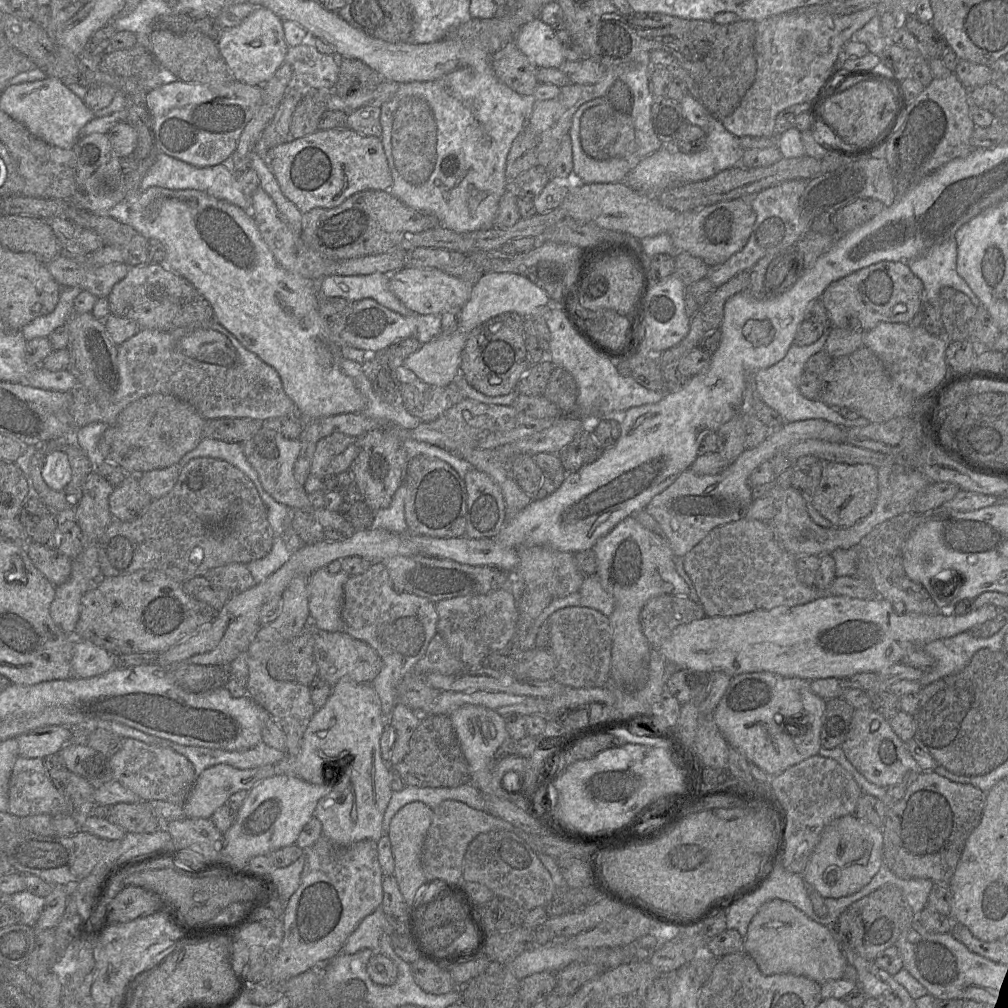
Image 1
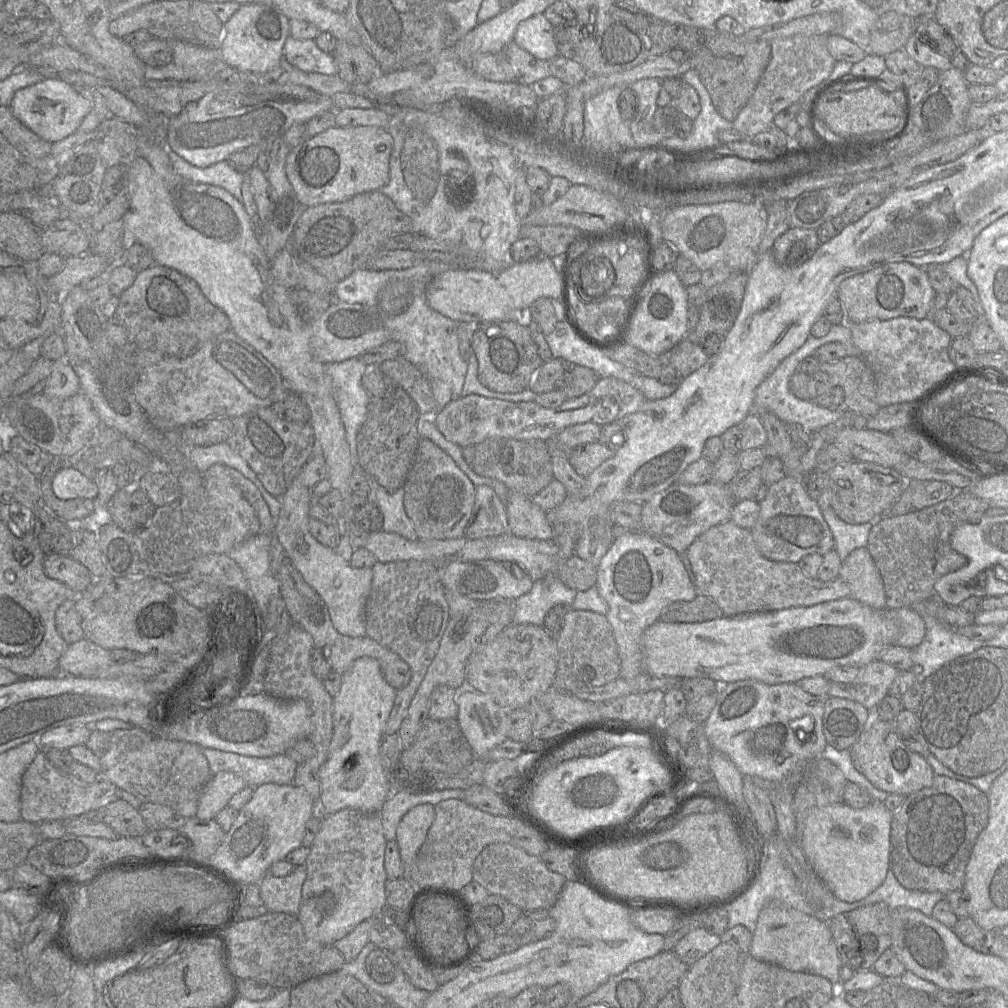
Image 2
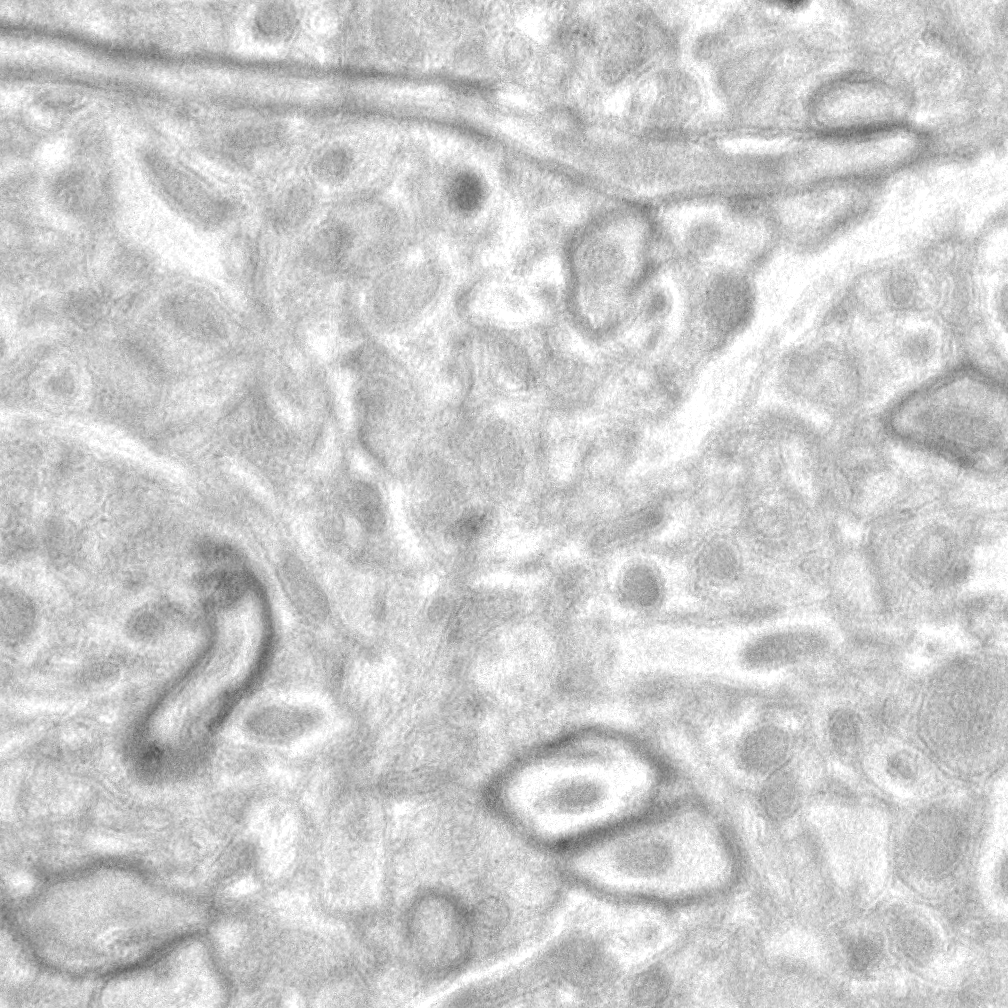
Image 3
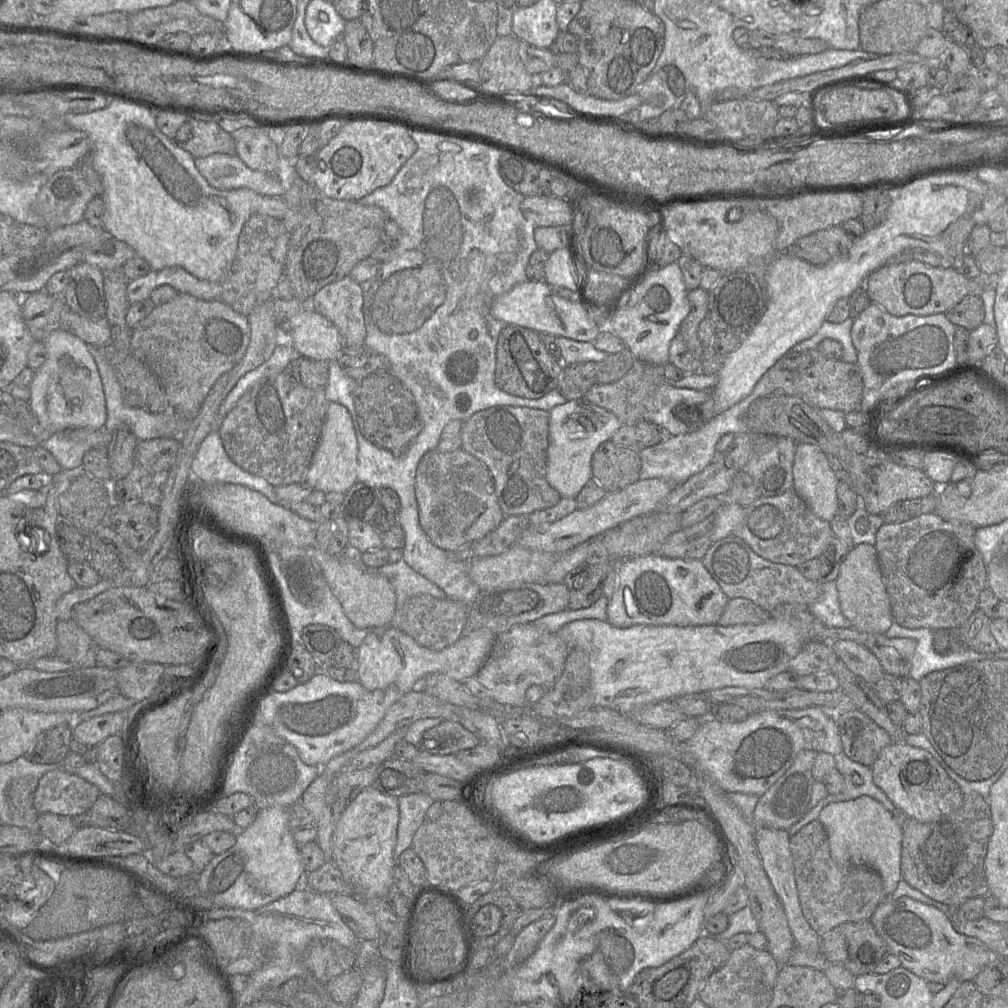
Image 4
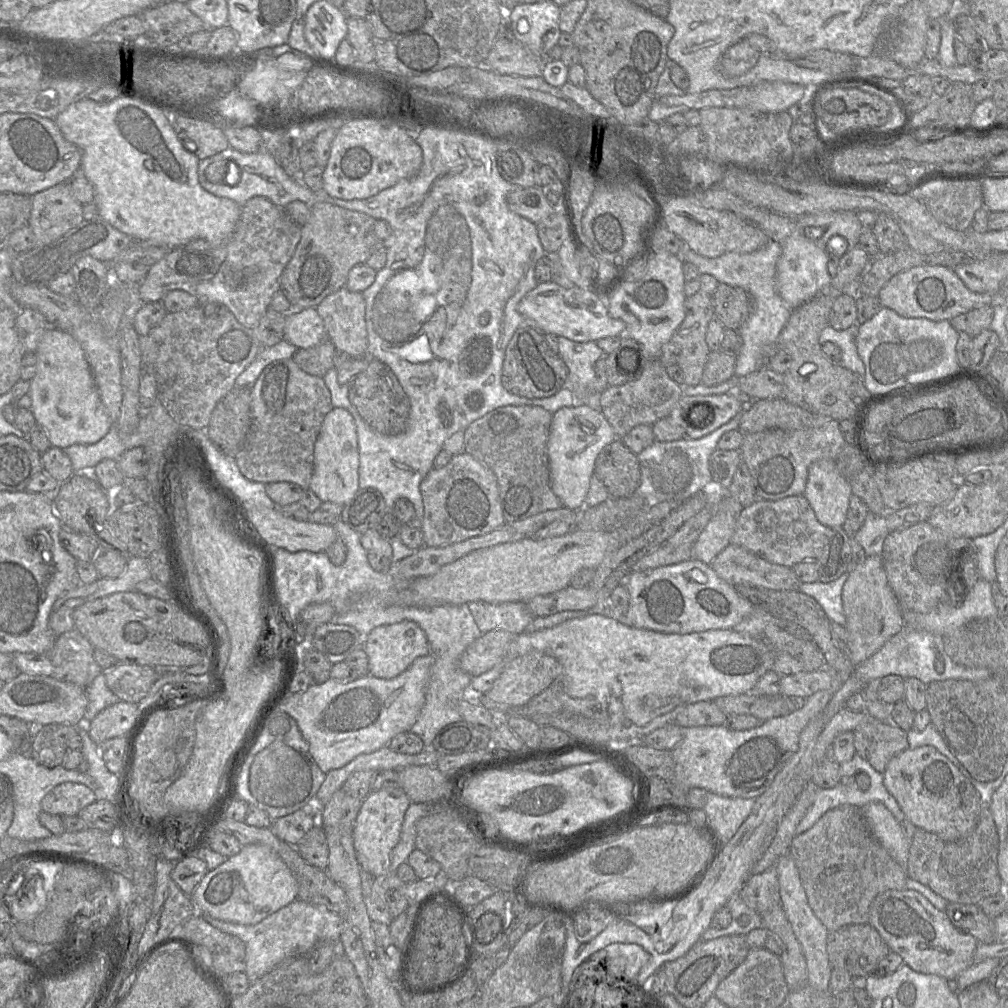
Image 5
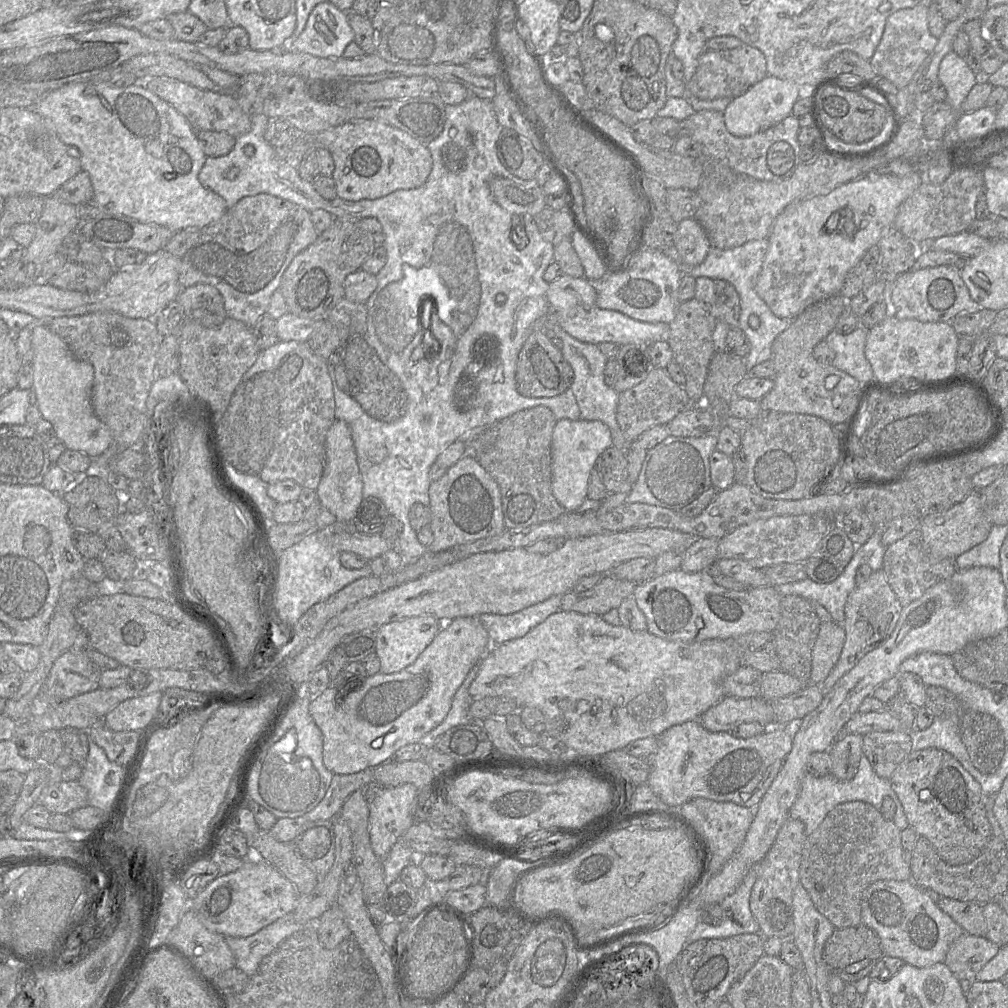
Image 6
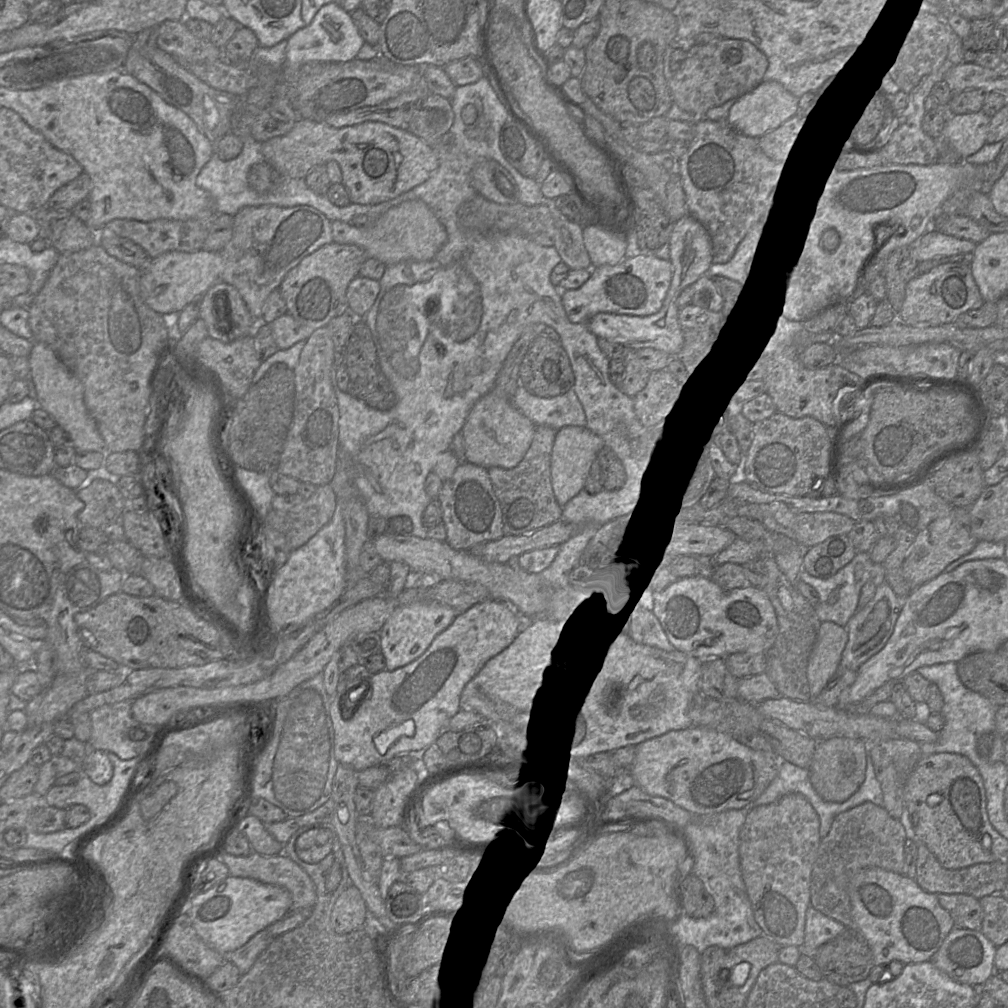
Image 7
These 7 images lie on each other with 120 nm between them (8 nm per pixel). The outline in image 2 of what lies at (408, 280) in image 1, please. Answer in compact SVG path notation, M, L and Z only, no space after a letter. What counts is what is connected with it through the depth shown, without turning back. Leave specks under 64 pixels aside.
M449 269L429 283L426 289L427 303L433 310L457 322L520 319L525 312L514 309L512 300L498 283L496 274L479 269Z

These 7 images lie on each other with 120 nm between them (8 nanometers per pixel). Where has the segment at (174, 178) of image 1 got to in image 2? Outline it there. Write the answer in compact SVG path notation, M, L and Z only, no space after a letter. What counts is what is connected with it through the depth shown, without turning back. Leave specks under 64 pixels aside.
M170 147L167 154L173 169L179 175L196 183L221 187L242 202L243 174L236 171L227 161L201 168L187 162Z

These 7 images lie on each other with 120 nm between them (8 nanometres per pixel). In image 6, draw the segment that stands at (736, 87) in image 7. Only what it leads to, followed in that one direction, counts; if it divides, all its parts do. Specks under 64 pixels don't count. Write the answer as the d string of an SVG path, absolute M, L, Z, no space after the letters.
M749 45L733 49L706 50L699 58L697 69L685 84L685 89L694 97L712 100L723 97L734 99L767 76L764 54Z

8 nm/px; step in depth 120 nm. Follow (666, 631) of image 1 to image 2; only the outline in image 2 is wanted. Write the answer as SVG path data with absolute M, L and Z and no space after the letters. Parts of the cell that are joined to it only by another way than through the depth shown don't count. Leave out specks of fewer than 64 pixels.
M698 595L692 601L676 601L665 607L659 621L666 623L697 623L724 616L723 611L711 598Z

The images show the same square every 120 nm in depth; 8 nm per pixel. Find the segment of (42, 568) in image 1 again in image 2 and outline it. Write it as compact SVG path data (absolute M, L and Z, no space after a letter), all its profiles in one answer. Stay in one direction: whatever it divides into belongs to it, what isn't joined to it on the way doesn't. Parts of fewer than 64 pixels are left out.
M46 556L43 568L47 577L65 584L73 595L82 594L95 581L86 567L69 556Z

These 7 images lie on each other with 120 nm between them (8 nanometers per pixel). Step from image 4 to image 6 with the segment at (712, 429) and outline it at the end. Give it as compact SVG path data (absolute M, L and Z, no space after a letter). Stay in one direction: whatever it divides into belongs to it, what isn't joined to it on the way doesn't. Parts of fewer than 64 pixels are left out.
M716 434L701 437L668 436L647 451L637 482L626 496L627 503L644 503L680 511L712 486L709 458L716 450Z

